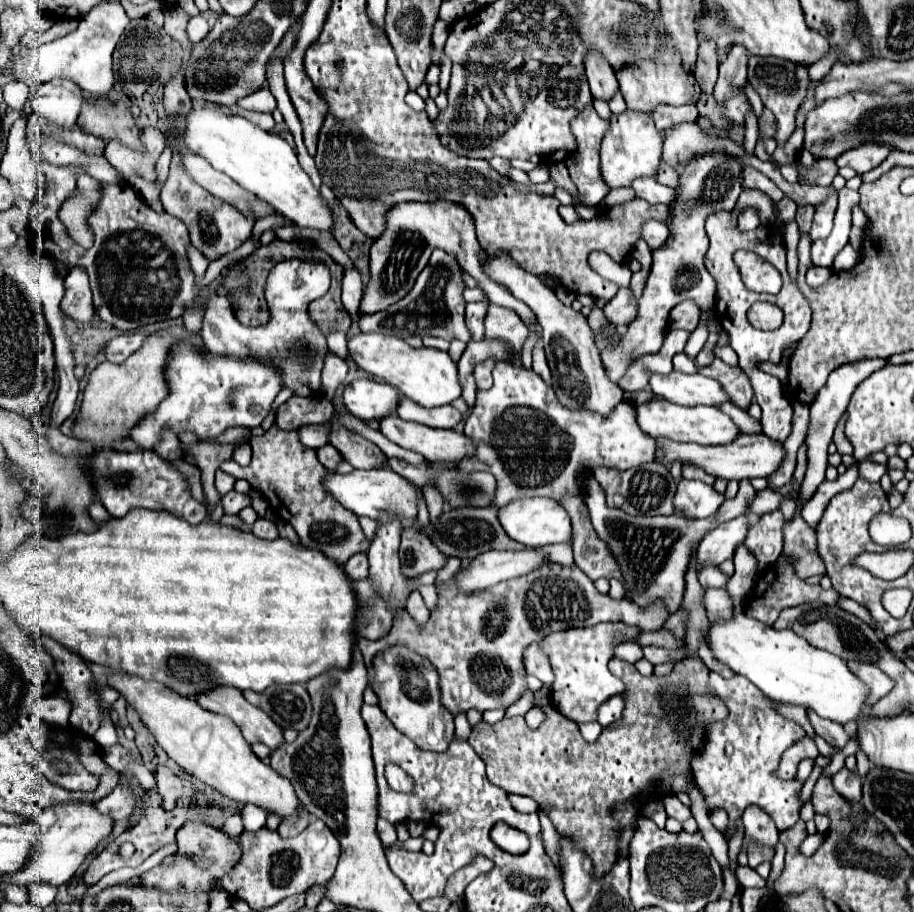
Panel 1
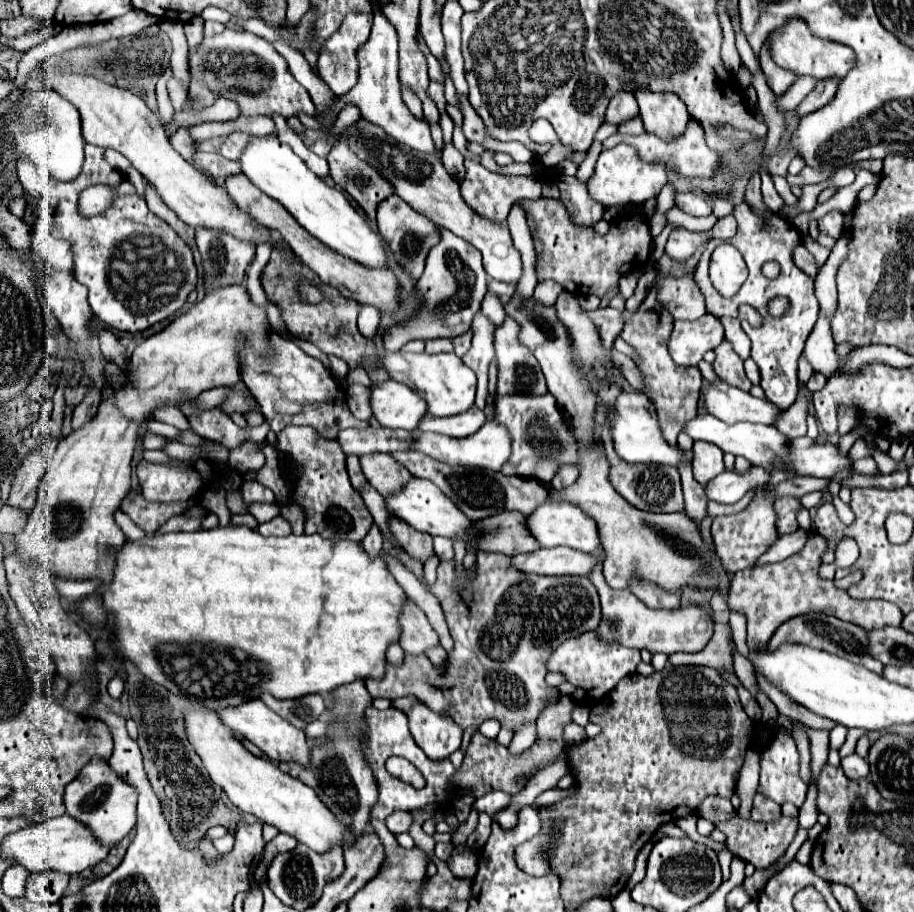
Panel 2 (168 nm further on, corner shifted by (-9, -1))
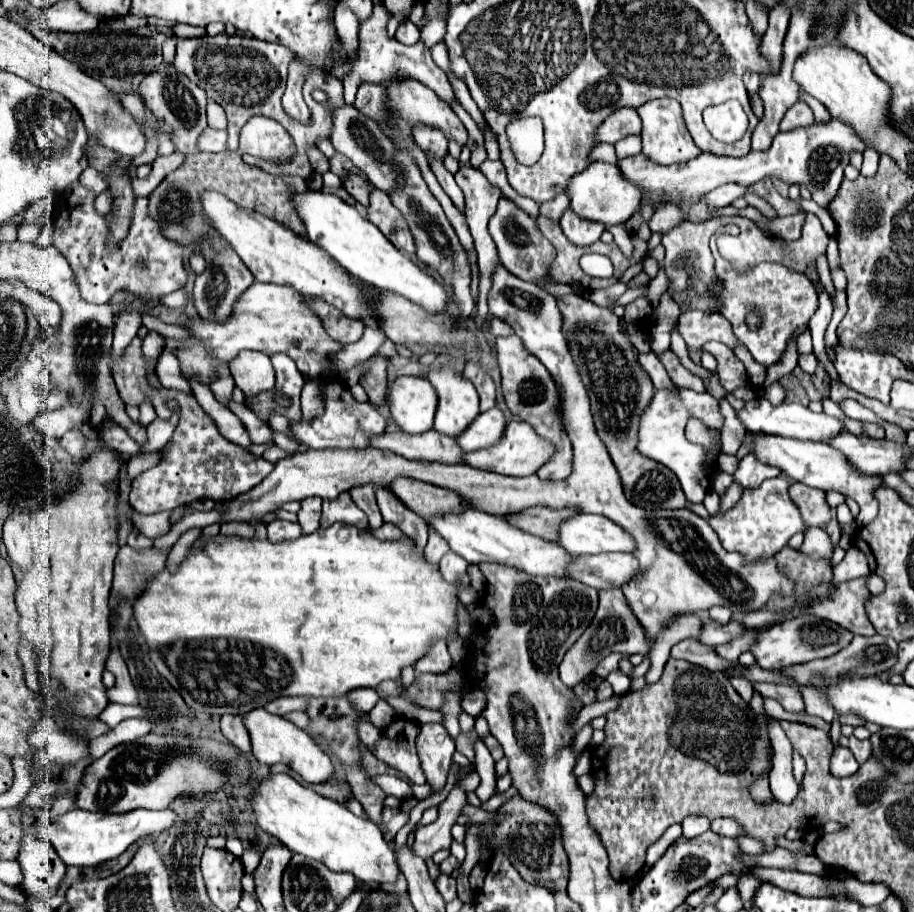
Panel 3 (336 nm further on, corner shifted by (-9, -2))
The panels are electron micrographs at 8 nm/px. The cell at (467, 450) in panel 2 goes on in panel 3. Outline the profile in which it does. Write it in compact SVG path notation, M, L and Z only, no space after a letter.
M514 420L506 426L504 438L500 440L500 444L486 448L486 450L476 450L464 456L464 462L470 466L476 466L480 470L490 470L490 472L498 472L498 474L508 474L508 476L528 476L528 474L536 474L552 456L554 456L556 448L552 442L548 442L546 438L540 438L540 434L536 434L536 430L532 430L532 426L528 426L528 422L522 420Z

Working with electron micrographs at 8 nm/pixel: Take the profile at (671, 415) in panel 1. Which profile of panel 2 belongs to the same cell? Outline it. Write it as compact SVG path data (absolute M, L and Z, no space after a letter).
M698 413L698 417L690 419L684 423L682 429L686 435L690 435L694 441L708 441L716 447L720 447L724 453L732 453L732 455L742 455L746 457L752 465L760 465L766 471L774 471L780 459L784 459L786 455L786 443L788 439L784 435L780 435L780 431L772 425L756 425L756 423L746 423L746 421L738 421L738 423L726 423L720 421L708 413Z

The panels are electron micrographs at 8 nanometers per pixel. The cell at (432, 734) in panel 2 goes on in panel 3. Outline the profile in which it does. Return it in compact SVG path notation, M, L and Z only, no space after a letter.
M424 724L420 726L416 746L418 746L420 764L426 776L426 784L430 784L432 792L442 792L452 766L454 740L450 738L444 726Z

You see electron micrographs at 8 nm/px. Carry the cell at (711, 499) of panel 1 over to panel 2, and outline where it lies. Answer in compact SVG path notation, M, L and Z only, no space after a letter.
M752 467L748 473L738 475L736 471L724 471L718 477L714 477L706 487L706 497L710 501L732 505L744 497L744 493L756 485L766 485L770 473L760 467Z

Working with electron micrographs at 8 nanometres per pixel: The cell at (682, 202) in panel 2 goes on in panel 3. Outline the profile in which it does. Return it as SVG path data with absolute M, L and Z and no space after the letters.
M724 184L716 190L712 190L710 194L706 194L706 200L712 204L712 206L730 206L736 198L744 196L748 190L748 186L740 186L740 184Z

